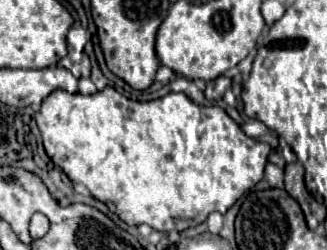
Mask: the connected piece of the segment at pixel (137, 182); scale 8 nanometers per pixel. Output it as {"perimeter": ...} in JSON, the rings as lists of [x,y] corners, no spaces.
{"perimeter":[[[106,87],[104,91],[98,91],[94,95],[80,95],[80,93],[66,93],[62,89],[50,93],[40,111],[36,113],[36,123],[38,123],[38,129],[42,133],[42,143],[44,143],[44,149],[48,153],[48,157],[54,161],[54,165],[58,165],[68,177],[72,183],[82,183],[86,185],[86,189],[96,197],[100,199],[102,203],[106,203],[110,207],[112,213],[116,213],[124,223],[128,225],[150,225],[152,229],[156,231],[162,231],[162,233],[170,233],[170,231],[184,231],[188,227],[188,215],[194,215],[198,213],[198,223],[206,221],[206,217],[212,213],[212,211],[218,211],[218,213],[226,213],[246,191],[250,191],[262,177],[264,177],[264,165],[268,163],[268,155],[270,155],[271,147],[268,143],[260,143],[252,137],[248,137],[228,115],[224,109],[212,105],[212,107],[202,107],[202,105],[196,105],[194,101],[190,101],[184,93],[168,93],[166,97],[160,97],[156,101],[146,101],[146,103],[140,103],[140,101],[132,101],[132,99],[126,99],[124,95],[120,95],[116,89],[112,87]]]}

